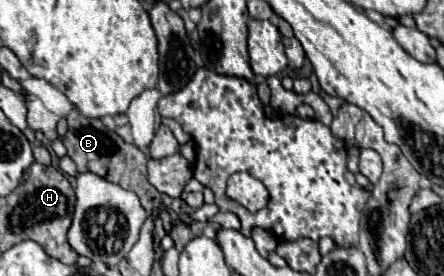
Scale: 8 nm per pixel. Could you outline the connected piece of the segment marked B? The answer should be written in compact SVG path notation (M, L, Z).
M78 110L68 112L66 122L68 122L68 132L62 138L62 142L64 142L66 150L68 150L68 156L76 162L78 172L90 170L90 172L102 176L108 182L120 184L122 188L136 192L142 206L148 212L162 204L162 194L156 188L152 188L152 184L148 184L148 180L146 180L146 162L148 162L148 158L146 158L146 154L142 150L138 150L134 144L126 144L116 132L108 130L102 124L102 120L86 118Z

